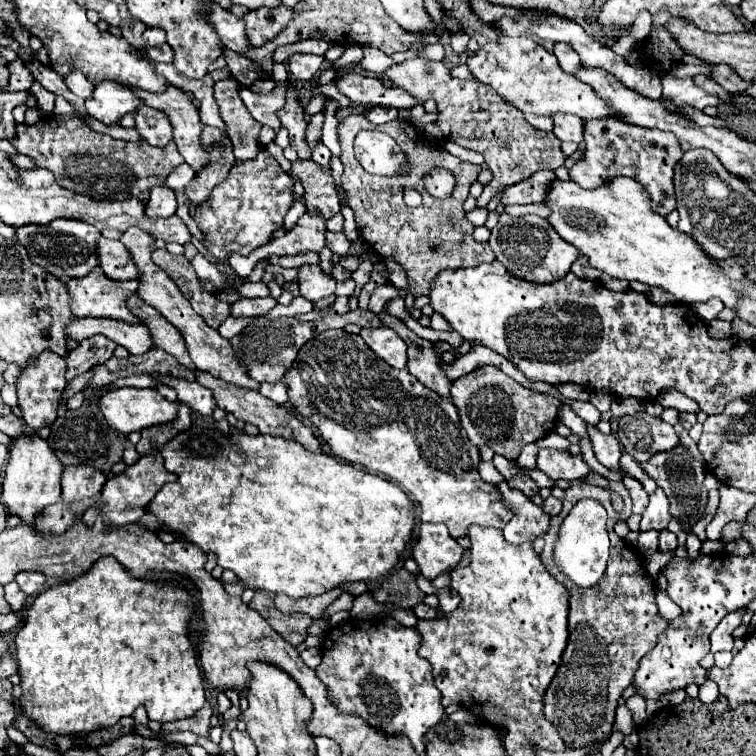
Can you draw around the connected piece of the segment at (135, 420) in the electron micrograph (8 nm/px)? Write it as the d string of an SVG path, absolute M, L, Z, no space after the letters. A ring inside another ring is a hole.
M118 388L110 390L100 400L100 412L106 416L108 424L120 434L130 434L134 430L144 430L150 426L160 426L174 422L178 418L178 402L168 402L164 396L158 394L156 388Z

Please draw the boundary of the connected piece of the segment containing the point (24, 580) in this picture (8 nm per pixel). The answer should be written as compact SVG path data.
M20 572L16 576L16 582L18 582L20 590L26 592L28 596L36 596L38 592L42 592L46 588L46 578L44 578L44 574L38 574L38 572Z

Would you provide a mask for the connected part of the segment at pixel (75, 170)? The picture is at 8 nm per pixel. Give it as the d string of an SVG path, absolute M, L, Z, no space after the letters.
M48 114L44 118L40 118L38 124L28 126L28 124L18 124L16 126L16 140L12 140L12 144L18 148L20 154L30 156L36 166L50 170L56 176L56 182L72 192L80 192L86 196L92 196L96 200L124 200L128 196L136 196L144 202L148 202L148 192L152 190L152 186L156 184L164 184L168 174L178 166L184 164L184 158L180 156L180 152L176 150L174 142L168 148L152 148L148 142L122 142L122 140L114 140L110 136L98 134L94 130L90 130L90 126L74 116L74 114Z

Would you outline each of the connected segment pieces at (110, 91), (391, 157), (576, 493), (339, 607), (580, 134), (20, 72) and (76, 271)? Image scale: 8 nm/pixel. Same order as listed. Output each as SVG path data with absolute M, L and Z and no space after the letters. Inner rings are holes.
M104 80L94 86L92 96L86 100L88 114L104 124L118 124L124 114L136 112L142 100L124 84Z
M360 131L354 141L356 160L374 176L406 176L410 172L408 156L386 133Z
M610 482L608 490L592 484L574 484L566 490L566 498L562 502L562 512L552 518L552 528L548 530L548 536L544 536L546 546L540 558L546 570L570 592L570 638L558 674L544 696L544 714L548 716L548 720L552 720L552 724L556 724L560 736L564 736L568 744L572 744L574 748L582 748L610 734L614 724L614 710L622 692L632 684L634 672L638 670L638 662L656 646L656 636L666 628L668 622L658 616L654 600L656 590L652 588L652 580L646 568L642 566L640 556L636 554L636 550L628 550L626 544L612 532L616 520L626 520L632 514L630 494L624 484ZM612 492L618 492L624 498L624 510L620 514L614 512L610 504ZM582 498L594 498L606 506L612 540L608 568L600 582L592 588L580 588L570 582L570 578L554 562L554 546L558 542L560 524L568 516L570 508Z
M342 594L330 608L328 608L328 614L332 616L332 614L336 614L336 612L342 612L342 610L350 610L352 608L352 602L354 602L354 598L350 596L350 594Z
M554 116L554 134L562 142L580 144L584 140L584 120L578 116Z
M22 60L10 62L10 90L30 90L34 78Z
M54 220L48 226L24 226L16 230L16 238L24 248L28 248L28 254L32 256L32 262L40 264L48 272L52 272L60 280L72 280L72 278L84 278L88 276L100 262L96 252L96 242L100 238L100 232L92 228L90 224L76 222L76 220Z

